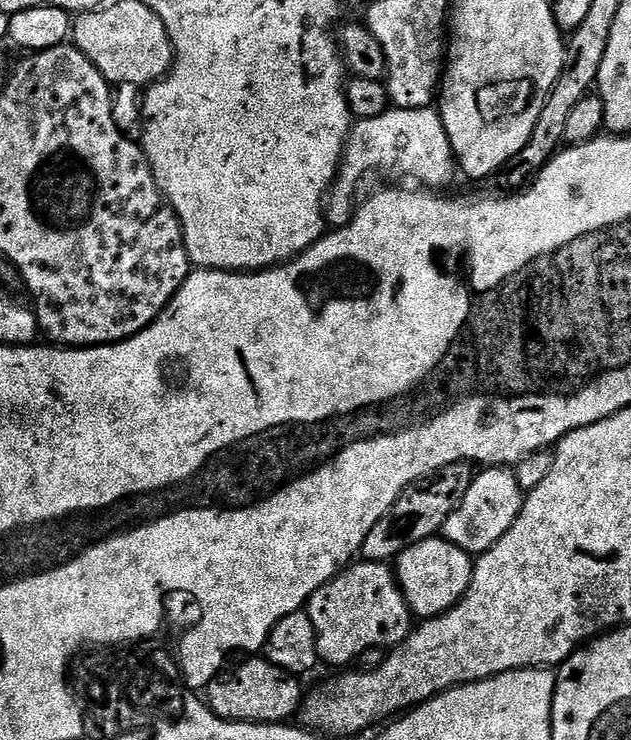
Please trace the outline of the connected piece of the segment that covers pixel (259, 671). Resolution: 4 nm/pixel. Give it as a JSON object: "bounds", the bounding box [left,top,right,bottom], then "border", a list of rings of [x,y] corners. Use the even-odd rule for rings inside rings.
{"bounds":[206,658,302,724],"border":[[[244,658],[237,668],[221,670],[206,689],[206,703],[223,720],[247,720],[250,724],[291,721],[302,703],[301,681],[266,658]]]}

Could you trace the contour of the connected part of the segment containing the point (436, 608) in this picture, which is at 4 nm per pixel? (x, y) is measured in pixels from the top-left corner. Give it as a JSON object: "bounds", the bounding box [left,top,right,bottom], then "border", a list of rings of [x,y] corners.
{"bounds":[394,538,473,617],"border":[[[433,538],[410,546],[394,561],[396,580],[413,617],[441,616],[466,594],[472,577],[473,557],[449,540]]]}

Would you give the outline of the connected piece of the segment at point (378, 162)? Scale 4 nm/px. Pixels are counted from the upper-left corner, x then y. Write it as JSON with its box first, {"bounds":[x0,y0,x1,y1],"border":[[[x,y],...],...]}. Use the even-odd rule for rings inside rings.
{"bounds":[344,107,458,190],"border":[[[389,107],[387,112],[378,114],[378,118],[356,120],[356,129],[348,140],[348,149],[344,152],[344,168],[354,175],[363,172],[397,172],[400,176],[424,176],[423,187],[429,190],[444,190],[455,176],[458,176],[456,155],[452,152],[450,138],[446,134],[446,126],[442,122],[439,111],[435,107],[397,108]]]}

